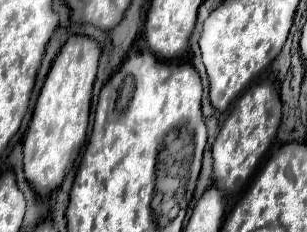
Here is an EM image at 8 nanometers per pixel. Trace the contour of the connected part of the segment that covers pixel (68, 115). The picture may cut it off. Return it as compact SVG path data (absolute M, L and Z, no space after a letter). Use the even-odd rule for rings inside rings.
M73 35L61 47L61 51L55 57L55 61L51 65L51 71L49 71L45 83L43 83L43 89L37 97L33 117L31 117L31 123L29 123L25 141L23 141L25 177L39 195L49 195L53 189L57 189L61 185L61 181L65 179L65 171L69 171L73 167L81 147L85 145L87 123L89 123L89 107L91 107L91 89L93 89L99 57L101 57L101 47L95 39L85 37L85 35Z

